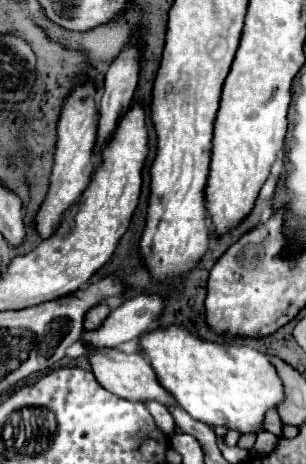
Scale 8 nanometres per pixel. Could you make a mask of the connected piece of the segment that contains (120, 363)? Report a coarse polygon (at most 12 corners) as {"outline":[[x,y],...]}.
{"outline":[[88,349],[114,395],[174,407],[142,353]]}

